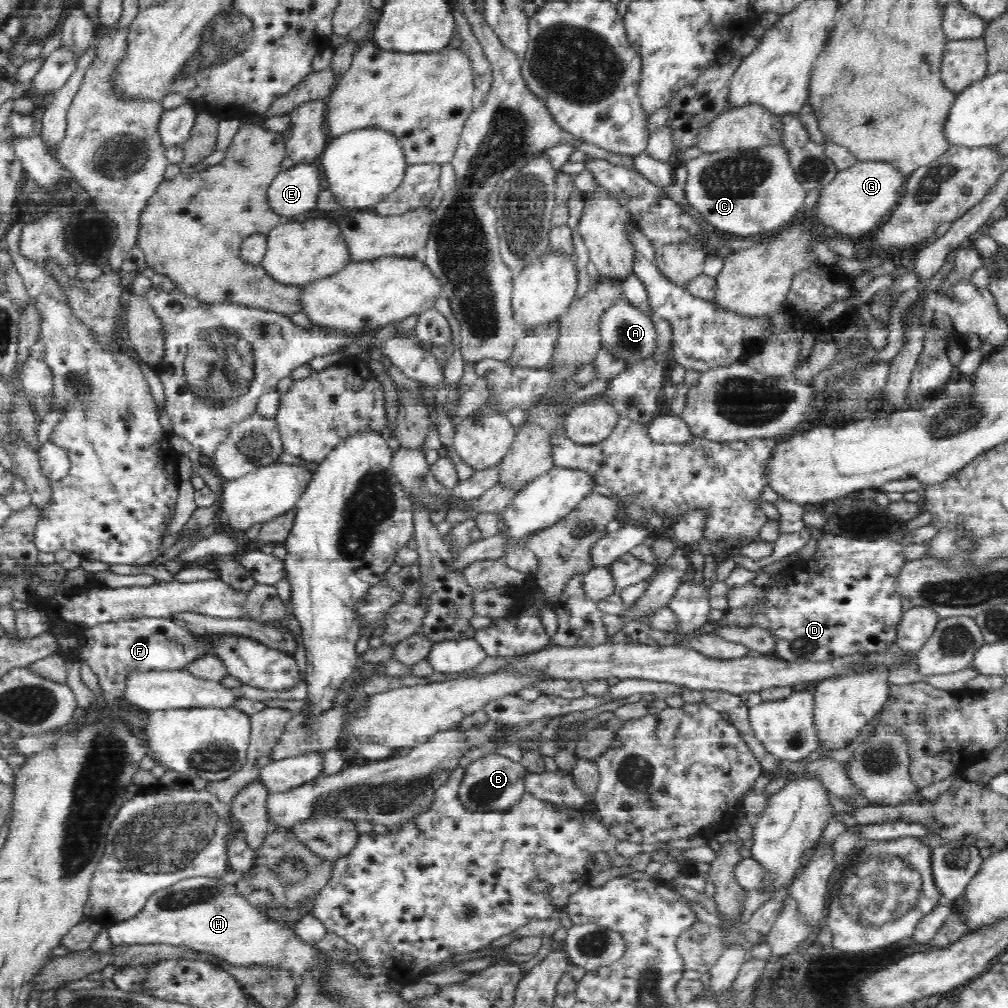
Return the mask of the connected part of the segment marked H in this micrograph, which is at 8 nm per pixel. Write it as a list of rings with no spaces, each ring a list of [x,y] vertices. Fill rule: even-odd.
[[[190,878],[156,892],[138,916],[106,927],[106,936],[114,946],[170,944],[220,955],[233,965],[282,965],[292,969],[297,977],[311,967],[317,957],[315,946],[303,946],[294,934],[281,928],[281,924],[264,922],[259,910],[247,906],[235,894],[234,885],[224,884],[222,878]]]

